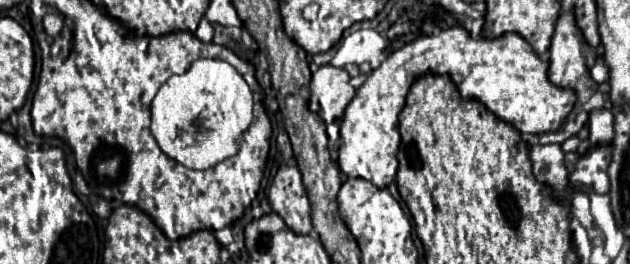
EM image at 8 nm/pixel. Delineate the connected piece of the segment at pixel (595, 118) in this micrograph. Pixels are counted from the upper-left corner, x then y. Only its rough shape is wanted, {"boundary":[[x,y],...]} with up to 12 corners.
{"boundary":[[605,108],[589,114],[591,144],[609,144],[613,114]]}

